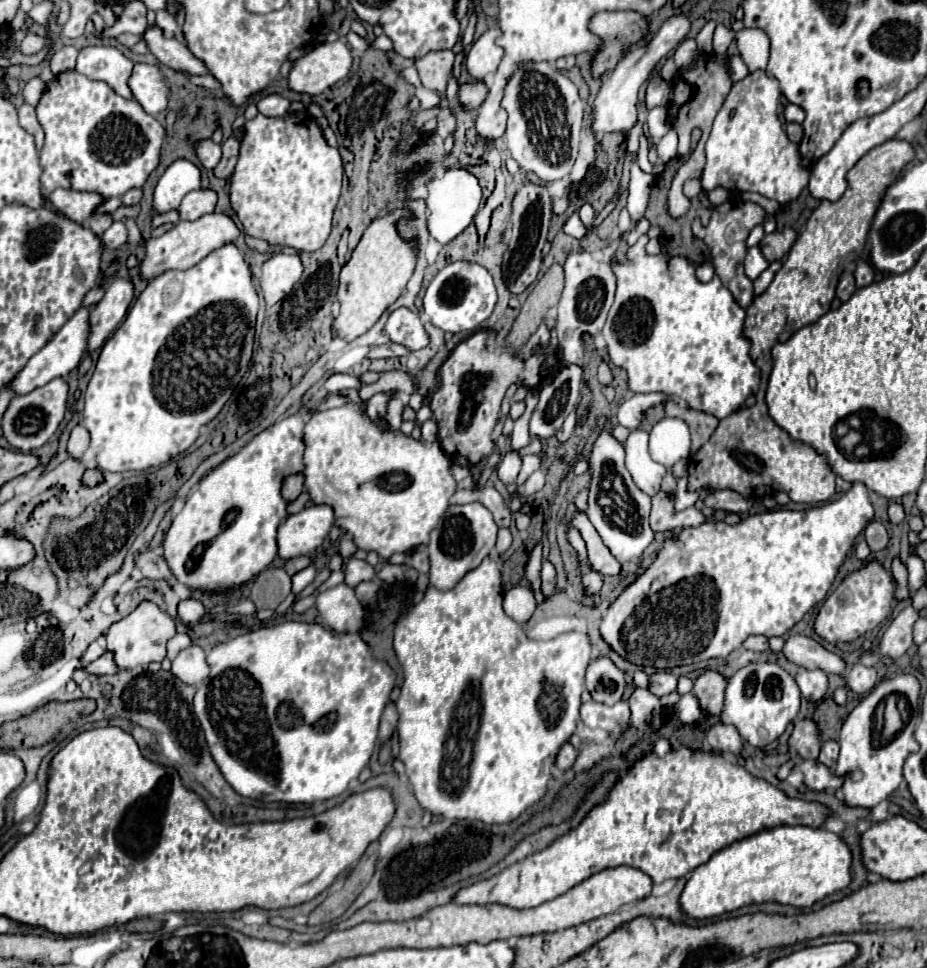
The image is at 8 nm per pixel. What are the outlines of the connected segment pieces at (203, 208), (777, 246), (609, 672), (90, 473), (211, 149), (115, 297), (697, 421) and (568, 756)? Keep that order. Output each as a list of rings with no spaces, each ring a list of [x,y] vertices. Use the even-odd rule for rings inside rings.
[[[194,190],[188,192],[178,208],[180,220],[196,220],[204,214],[214,212],[216,206],[216,192],[212,190]]]
[[[784,228],[782,232],[768,234],[760,246],[768,262],[774,262],[774,260],[782,260],[794,242],[796,242],[796,232],[792,228]]]
[[[596,658],[590,662],[586,672],[586,688],[590,690],[592,700],[614,704],[622,698],[626,676],[610,662],[610,658]]]
[[[88,468],[86,472],[84,472],[84,476],[82,476],[82,480],[84,480],[84,484],[86,486],[98,486],[98,484],[102,484],[104,482],[104,476],[102,476],[102,470],[98,470],[98,468]]]
[[[208,138],[208,140],[196,140],[196,142],[194,142],[194,148],[196,148],[196,158],[202,162],[204,168],[212,170],[212,168],[220,162],[222,150],[220,150],[220,146],[214,144],[210,138]]]
[[[114,278],[104,292],[104,298],[92,308],[90,324],[92,334],[88,338],[88,350],[96,350],[104,344],[112,330],[124,320],[128,306],[134,298],[134,284],[128,278]]]
[[[672,400],[668,402],[666,412],[670,418],[674,418],[674,416],[682,418],[688,424],[690,434],[692,434],[692,452],[690,454],[696,454],[700,450],[700,446],[710,440],[710,436],[714,434],[716,426],[718,426],[718,418],[698,412],[698,410],[692,410],[692,408],[682,408],[680,404],[676,404]]]
[[[564,744],[564,746],[560,748],[560,754],[556,756],[556,768],[560,768],[560,770],[570,770],[574,762],[576,762],[576,750],[572,748],[572,744]]]

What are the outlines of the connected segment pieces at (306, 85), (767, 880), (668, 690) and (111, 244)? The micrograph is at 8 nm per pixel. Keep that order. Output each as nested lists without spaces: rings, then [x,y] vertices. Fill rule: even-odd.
[[[344,40],[324,42],[302,56],[290,70],[288,82],[294,92],[320,94],[348,76],[352,68],[352,52]]]
[[[780,826],[734,842],[698,866],[680,894],[680,910],[688,918],[704,920],[764,902],[810,908],[814,902],[844,890],[850,882],[852,852],[838,834],[826,828]]]
[[[656,672],[656,674],[650,676],[650,686],[648,686],[648,690],[650,690],[654,696],[662,698],[662,696],[666,696],[666,694],[672,694],[672,692],[676,690],[676,684],[678,684],[678,680],[676,680],[674,674],[670,674],[670,672]]]
[[[114,222],[114,224],[102,234],[102,240],[104,240],[104,246],[110,248],[110,250],[118,250],[120,246],[124,246],[124,244],[128,242],[128,232],[126,232],[124,222]]]

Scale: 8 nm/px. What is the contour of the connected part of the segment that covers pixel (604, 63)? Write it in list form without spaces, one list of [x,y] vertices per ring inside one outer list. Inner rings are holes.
[[[600,12],[592,18],[590,30],[604,38],[604,46],[598,50],[592,66],[592,74],[600,76],[616,66],[628,46],[644,40],[648,22],[636,12]]]

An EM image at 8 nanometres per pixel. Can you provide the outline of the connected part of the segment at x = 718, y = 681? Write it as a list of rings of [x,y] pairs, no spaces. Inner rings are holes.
[[[704,672],[696,682],[694,682],[694,696],[700,702],[700,708],[704,714],[720,714],[724,706],[724,682],[726,678],[718,672]]]

